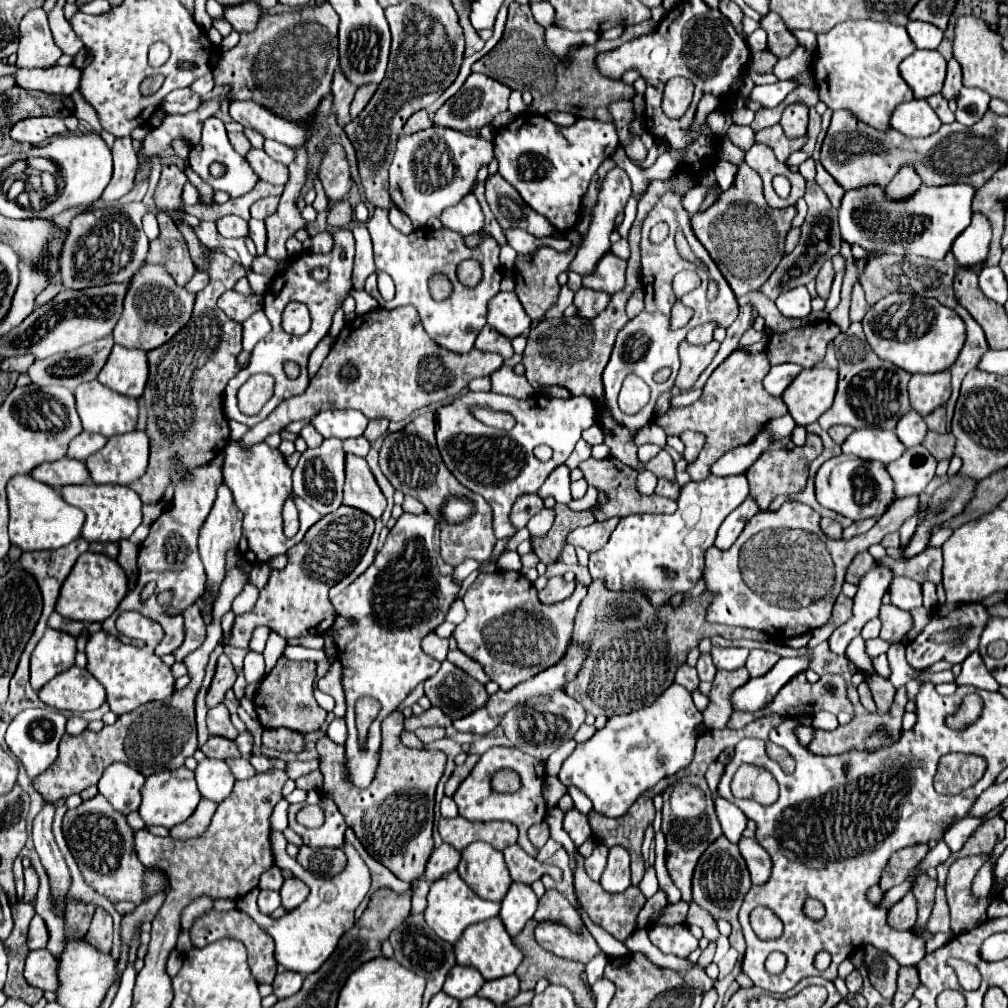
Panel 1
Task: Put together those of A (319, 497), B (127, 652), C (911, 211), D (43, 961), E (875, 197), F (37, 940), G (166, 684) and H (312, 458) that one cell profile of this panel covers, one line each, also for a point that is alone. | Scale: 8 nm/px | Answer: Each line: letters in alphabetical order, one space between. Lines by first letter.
A H
B G
C E
D
F

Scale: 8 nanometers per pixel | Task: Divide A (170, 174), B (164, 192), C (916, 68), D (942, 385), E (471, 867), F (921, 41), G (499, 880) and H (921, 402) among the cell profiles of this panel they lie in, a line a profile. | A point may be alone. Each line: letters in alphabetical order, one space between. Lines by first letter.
A B
C
D H
E G
F

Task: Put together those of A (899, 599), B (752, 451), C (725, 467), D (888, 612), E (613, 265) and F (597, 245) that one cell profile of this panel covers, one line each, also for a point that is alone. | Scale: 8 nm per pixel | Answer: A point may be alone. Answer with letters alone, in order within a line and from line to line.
A
B C
D
E
F

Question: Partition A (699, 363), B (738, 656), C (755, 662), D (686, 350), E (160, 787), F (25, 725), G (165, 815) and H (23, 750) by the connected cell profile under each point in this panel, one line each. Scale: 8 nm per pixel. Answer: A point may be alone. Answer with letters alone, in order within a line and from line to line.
A D
B
C
E G
F H

